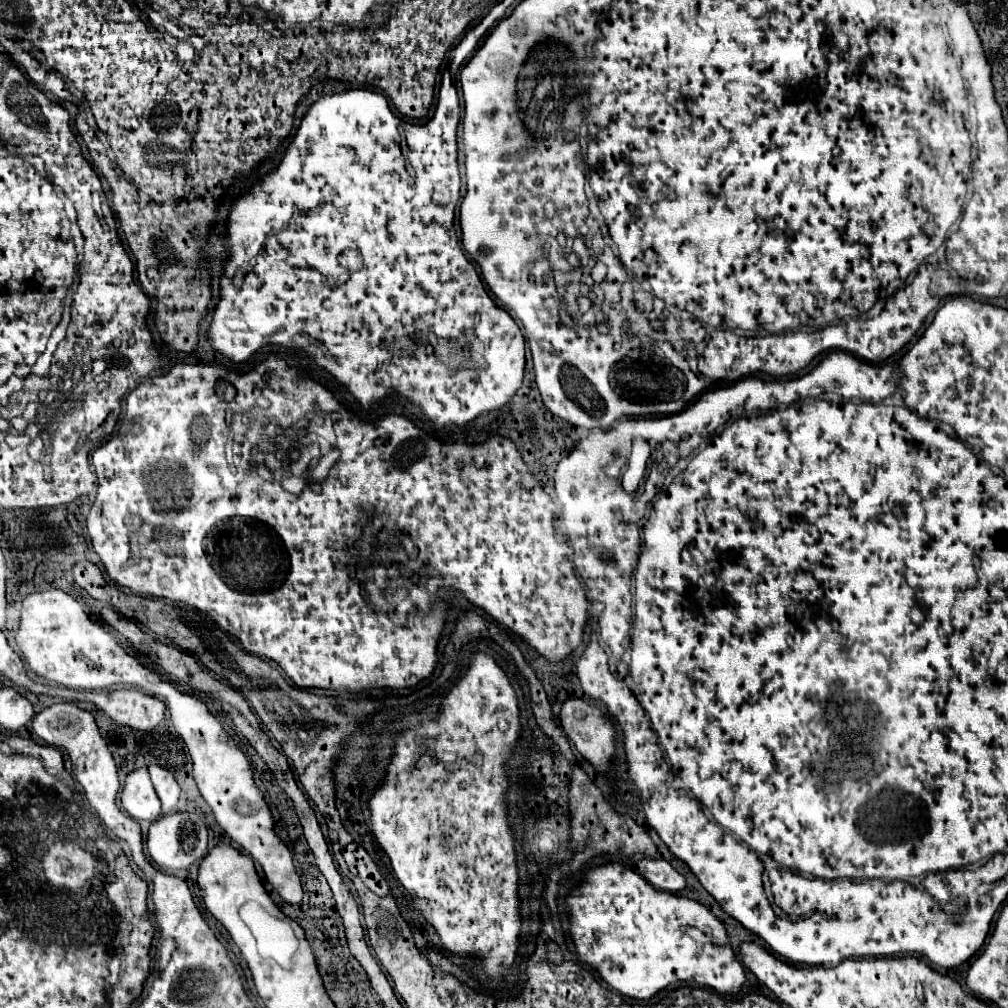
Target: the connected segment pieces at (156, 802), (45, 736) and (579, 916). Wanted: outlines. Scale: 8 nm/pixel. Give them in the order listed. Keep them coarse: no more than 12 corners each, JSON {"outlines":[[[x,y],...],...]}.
{"outlines":[[[148,769],[126,777],[122,805],[136,821],[160,819]],[[56,703],[32,733],[66,749],[72,773],[102,823],[124,839],[134,863],[140,825],[116,805],[118,769],[94,717]],[[640,859],[568,897],[578,959],[650,999],[676,981],[738,995],[724,925]]]}

